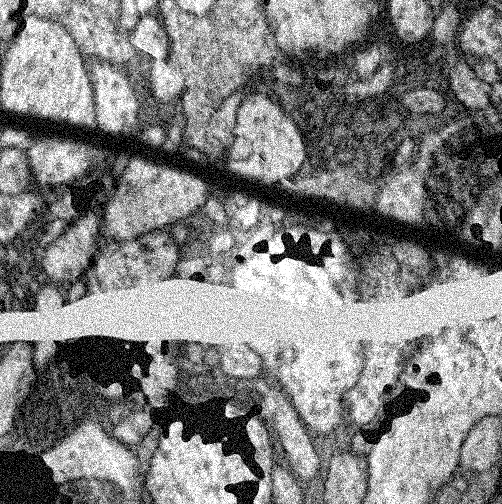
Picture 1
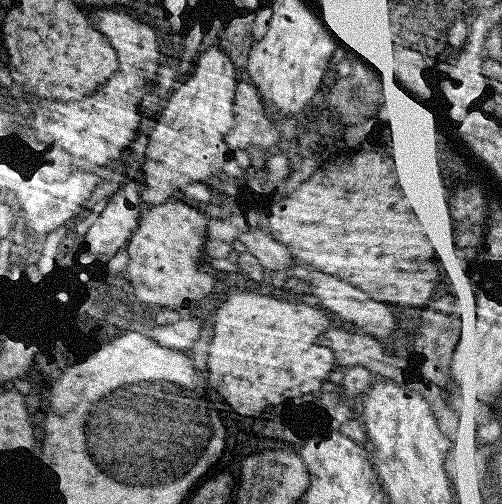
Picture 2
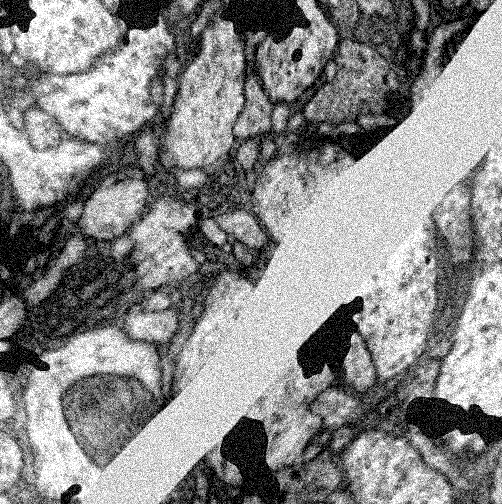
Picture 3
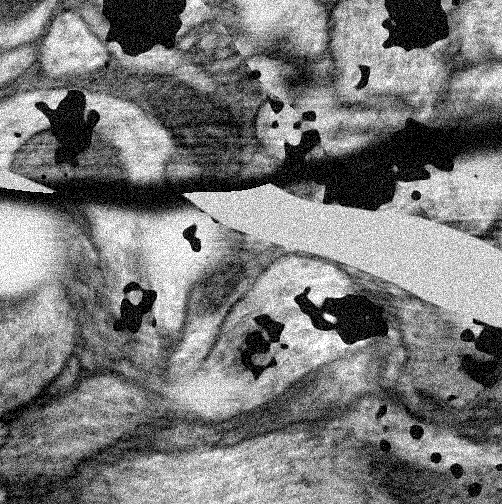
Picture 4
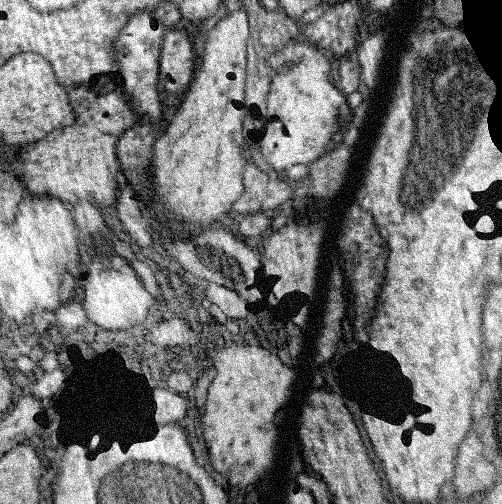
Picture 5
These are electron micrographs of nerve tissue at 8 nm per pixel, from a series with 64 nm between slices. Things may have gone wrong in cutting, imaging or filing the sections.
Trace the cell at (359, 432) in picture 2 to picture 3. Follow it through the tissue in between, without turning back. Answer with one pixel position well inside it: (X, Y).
(339, 499)

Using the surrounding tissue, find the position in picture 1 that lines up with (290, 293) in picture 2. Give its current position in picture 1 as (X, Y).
(243, 400)

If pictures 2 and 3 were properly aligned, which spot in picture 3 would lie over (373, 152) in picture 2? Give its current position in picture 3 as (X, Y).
(339, 148)

